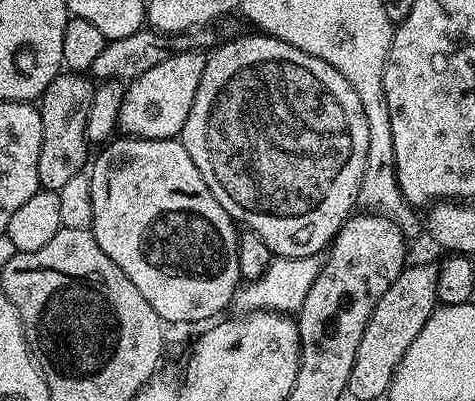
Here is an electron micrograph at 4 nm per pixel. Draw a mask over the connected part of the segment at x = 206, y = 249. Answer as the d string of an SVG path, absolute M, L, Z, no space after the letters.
M128 134L122 135L120 138L122 140L110 139L100 149L102 152L97 157L95 155L92 157L91 167L87 172L91 182L91 210L93 211L91 231L95 242L99 242L99 250L103 250L103 254L107 254L107 258L111 258L111 262L115 262L115 266L119 266L119 270L123 270L123 274L127 274L127 278L131 278L131 282L135 282L139 294L143 294L143 298L147 298L147 302L151 302L151 310L155 310L155 314L159 314L162 322L169 323L170 320L173 324L197 324L200 320L209 322L220 317L224 313L221 311L228 304L234 303L239 285L242 283L239 274L239 250L237 249L238 225L227 214L227 210L223 210L223 206L219 206L219 202L215 198L215 194L211 194L207 182L203 182L203 174L199 174L199 166L195 166L195 162L191 162L191 154L187 154L180 139L144 140Z

